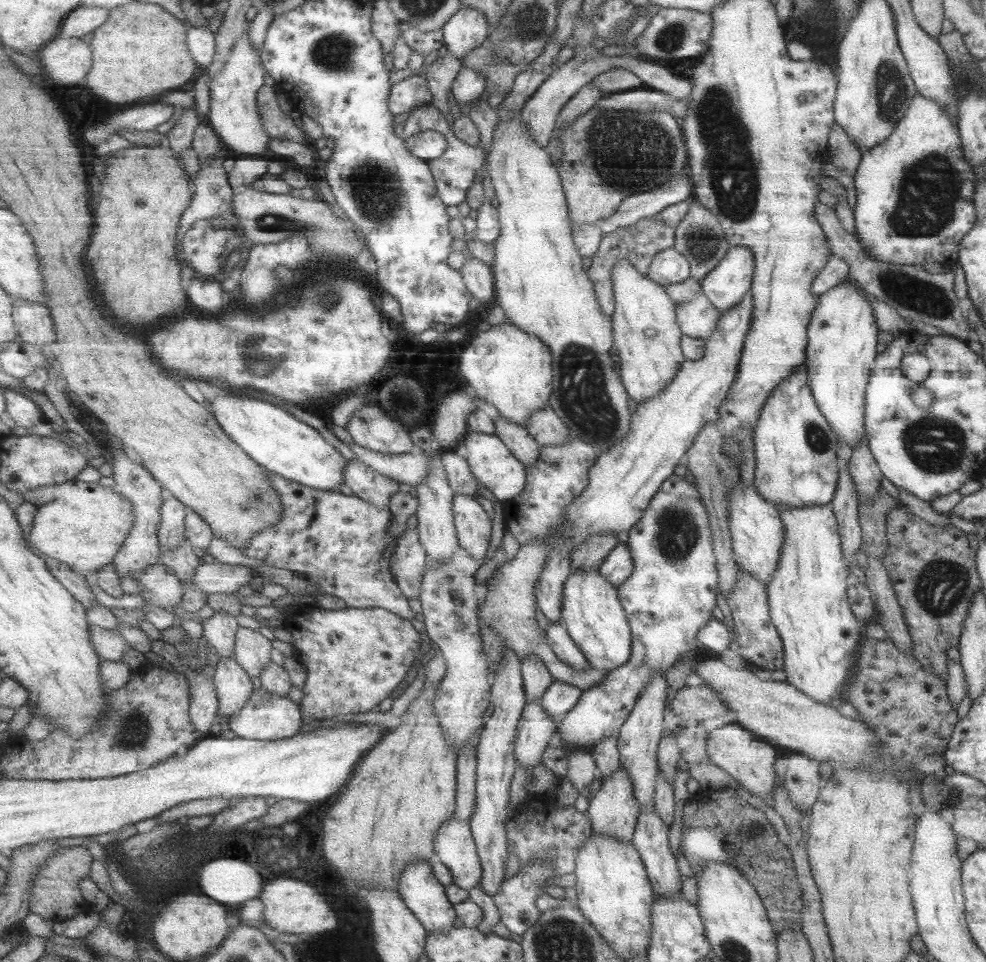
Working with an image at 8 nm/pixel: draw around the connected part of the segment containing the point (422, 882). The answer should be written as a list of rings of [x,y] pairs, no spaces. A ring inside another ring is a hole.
[[[417,860],[413,862],[402,875],[400,893],[414,914],[417,914],[417,917],[425,923],[429,932],[450,932],[457,927],[460,919],[457,904],[448,898],[446,885],[437,877],[433,861]]]

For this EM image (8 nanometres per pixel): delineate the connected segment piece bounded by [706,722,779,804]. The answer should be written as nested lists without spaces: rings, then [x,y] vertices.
[[[734,722],[708,732],[706,752],[716,766],[738,780],[750,794],[762,800],[768,800],[769,804],[772,803],[774,798],[773,786],[778,783],[779,778],[774,770],[774,763],[777,758],[774,745],[756,740],[756,736],[752,736],[750,730],[744,728],[738,722]]]

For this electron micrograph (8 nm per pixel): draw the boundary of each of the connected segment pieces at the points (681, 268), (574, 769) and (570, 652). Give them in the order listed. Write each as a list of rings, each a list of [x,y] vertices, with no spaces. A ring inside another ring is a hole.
[[[673,246],[661,250],[653,258],[648,272],[648,277],[662,286],[685,281],[690,276],[688,259]]]
[[[572,748],[569,750],[571,769],[568,778],[579,788],[581,794],[591,799],[590,784],[600,777],[591,748]]]
[[[565,621],[550,623],[548,628],[549,639],[558,657],[578,671],[590,669],[589,659],[585,651],[570,634],[569,626]]]

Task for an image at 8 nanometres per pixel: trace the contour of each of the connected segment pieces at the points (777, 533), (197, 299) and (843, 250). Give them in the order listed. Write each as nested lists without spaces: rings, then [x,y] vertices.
[[[741,481],[737,482],[731,490],[731,499],[727,502],[729,510],[728,526],[732,538],[732,552],[739,566],[739,571],[753,574],[754,578],[762,584],[770,585],[770,579],[778,569],[780,551],[784,547],[784,530],[782,518],[778,508],[762,498],[756,487],[752,484],[744,487]]]
[[[199,275],[192,279],[188,292],[193,306],[198,306],[200,310],[204,310],[204,314],[226,312],[228,304],[226,304],[224,286],[220,282],[214,282],[214,279],[208,278],[208,280]]]
[[[817,202],[815,215],[828,239],[834,261],[843,258],[850,266],[847,278],[861,286],[865,292],[873,294],[878,300],[890,304],[904,319],[941,328],[948,335],[967,342],[970,324],[963,314],[964,301],[956,296],[953,289],[954,268],[948,268],[945,273],[932,274],[925,269],[916,269],[914,265],[871,260],[865,254],[859,238],[844,230],[833,207]]]

